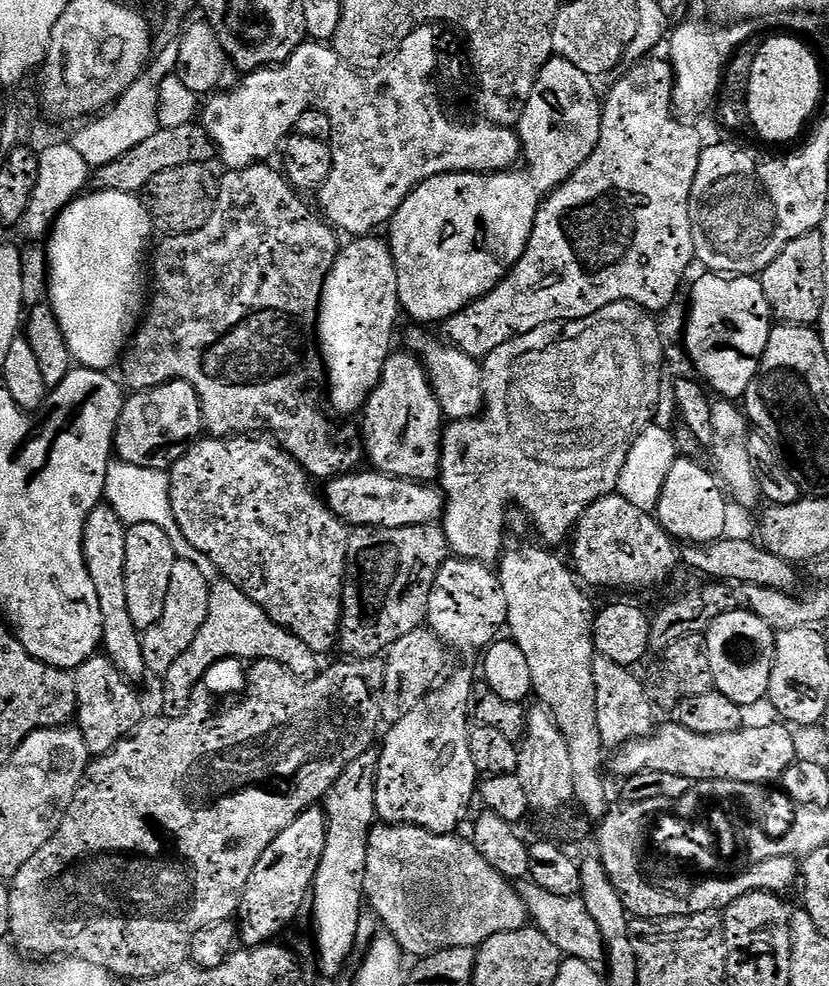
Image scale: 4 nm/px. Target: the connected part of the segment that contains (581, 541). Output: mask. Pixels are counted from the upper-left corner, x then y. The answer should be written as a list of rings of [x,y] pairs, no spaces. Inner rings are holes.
[[[619,494],[604,496],[588,507],[583,518],[576,523],[570,537],[571,544],[571,563],[574,565],[575,575],[585,585],[593,584],[596,588],[656,588],[671,578],[676,564],[678,568],[678,548],[675,548],[677,545],[673,537],[664,531],[653,513],[638,510],[638,506],[626,502],[626,498]]]

